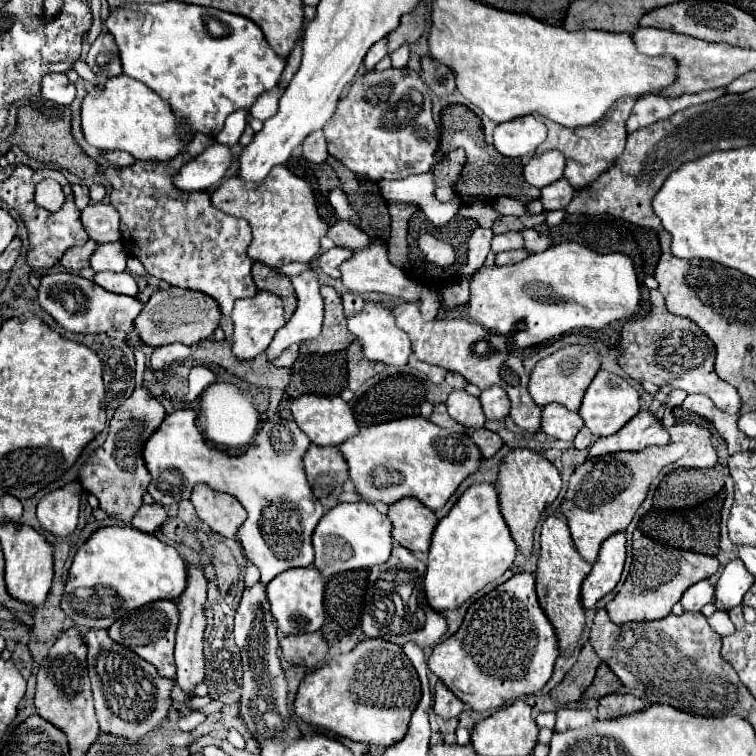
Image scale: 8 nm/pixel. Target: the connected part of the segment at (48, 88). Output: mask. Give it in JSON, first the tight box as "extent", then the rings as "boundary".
{"extent":[40,73,76,105],"boundary":[[[48,73],[42,79],[40,87],[42,87],[40,89],[42,97],[48,101],[54,101],[58,105],[70,105],[74,101],[74,95],[76,95],[74,83],[70,83],[64,73]]]}

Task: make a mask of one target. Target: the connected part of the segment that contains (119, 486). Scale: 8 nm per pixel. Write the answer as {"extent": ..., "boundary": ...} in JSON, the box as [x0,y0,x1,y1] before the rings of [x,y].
{"extent":[78,387,166,525],"boundary":[[[136,387],[132,395],[116,409],[110,429],[108,429],[108,439],[106,443],[94,451],[90,463],[92,465],[82,465],[78,477],[80,483],[84,485],[86,491],[98,497],[100,509],[106,513],[116,515],[114,519],[128,525],[142,505],[142,497],[148,489],[150,475],[148,469],[144,467],[142,459],[142,449],[148,437],[160,427],[160,423],[166,417],[164,405],[152,397],[152,393],[146,387]]]}

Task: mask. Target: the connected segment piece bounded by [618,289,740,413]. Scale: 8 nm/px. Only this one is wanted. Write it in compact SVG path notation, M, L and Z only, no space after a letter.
M658 289L650 291L652 311L646 317L636 317L628 321L622 329L622 341L620 349L622 355L618 357L618 365L626 373L642 373L640 377L646 381L652 381L654 385L670 385L676 389L682 389L686 393L700 393L710 397L718 409L726 413L738 413L740 411L740 395L730 385L724 383L716 371L714 371L714 343L710 337L690 319L676 317L666 309L664 297Z

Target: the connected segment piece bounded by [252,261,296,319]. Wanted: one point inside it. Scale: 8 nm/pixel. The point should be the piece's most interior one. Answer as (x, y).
(265, 277)

